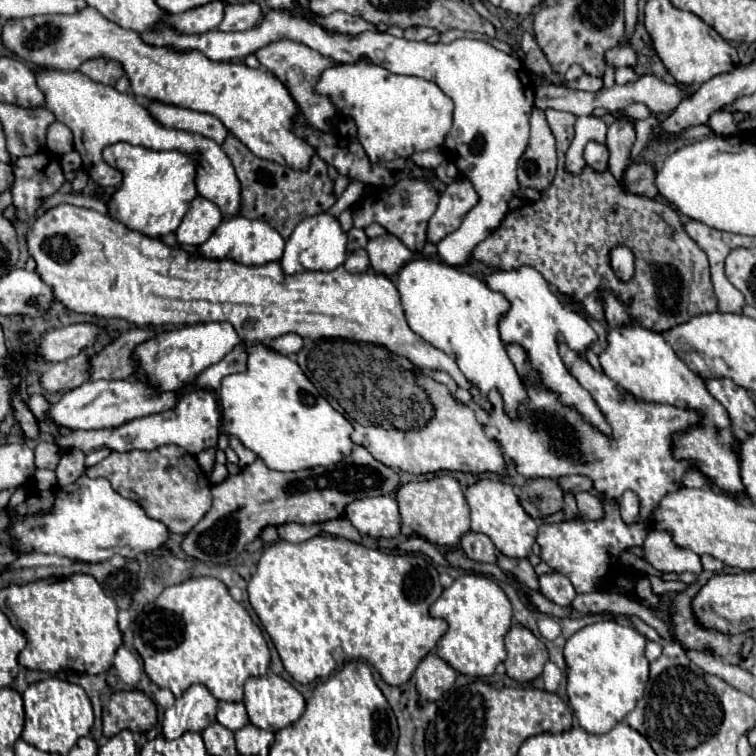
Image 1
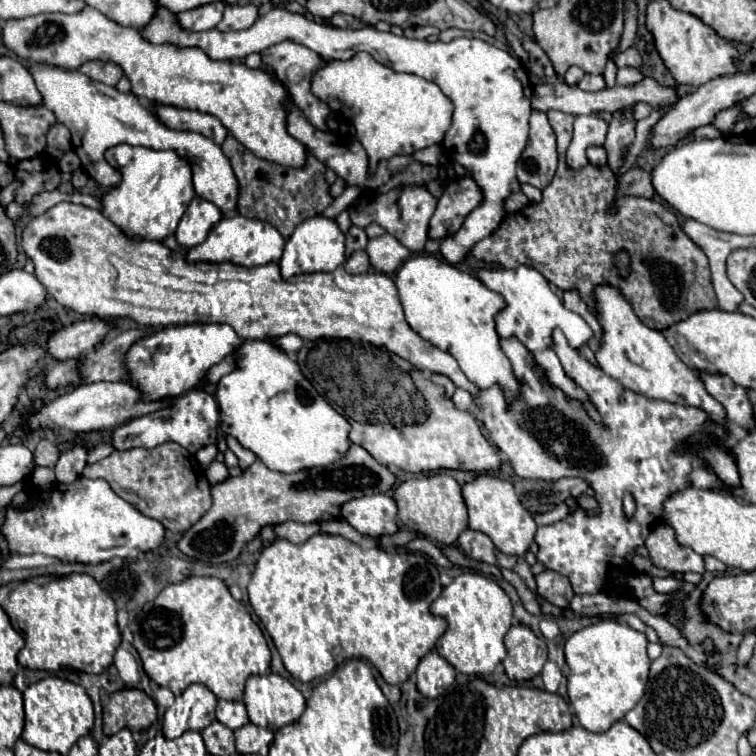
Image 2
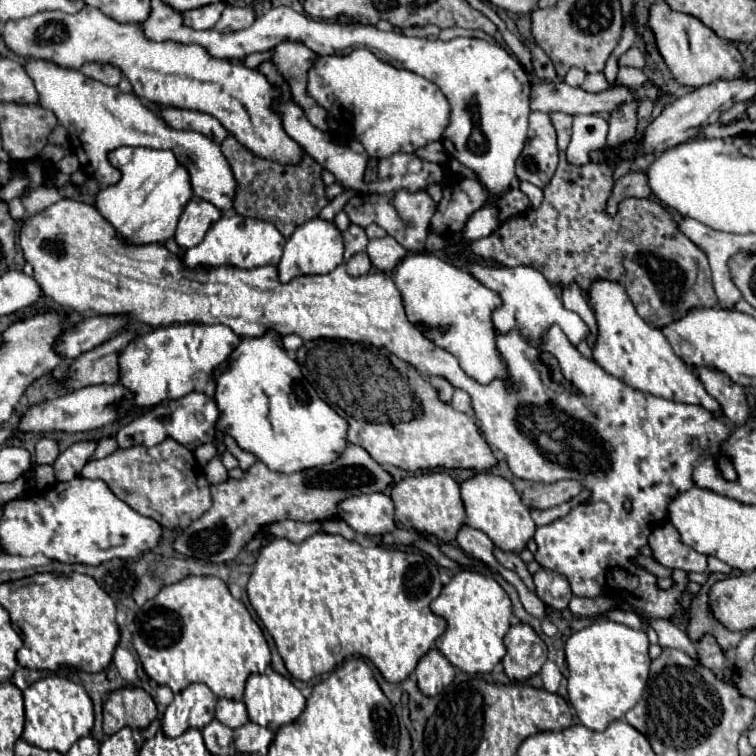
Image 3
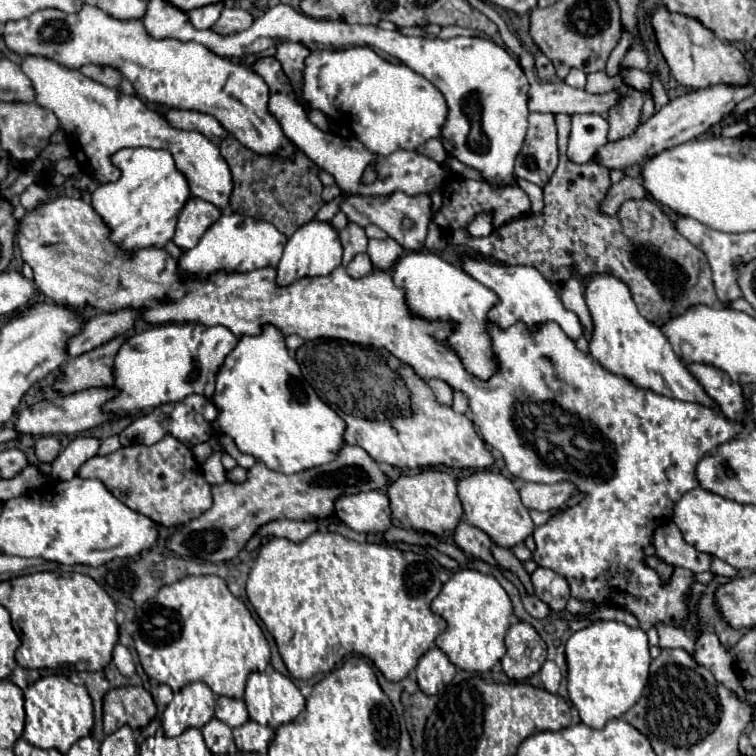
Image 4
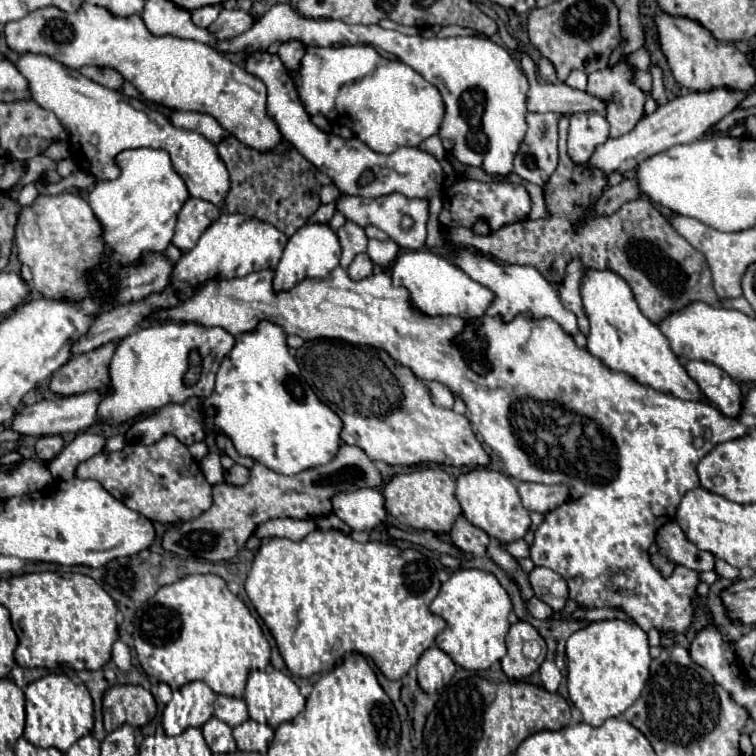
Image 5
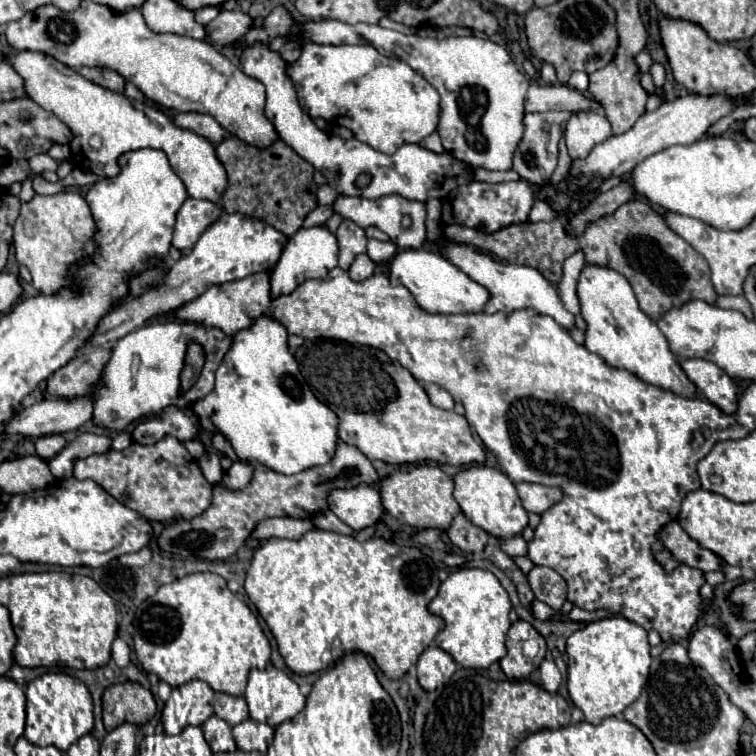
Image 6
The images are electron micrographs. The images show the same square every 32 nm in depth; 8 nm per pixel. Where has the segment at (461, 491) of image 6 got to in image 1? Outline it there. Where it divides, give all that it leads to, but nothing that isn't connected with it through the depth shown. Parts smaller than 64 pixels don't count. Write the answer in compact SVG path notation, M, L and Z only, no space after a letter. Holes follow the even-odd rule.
M482 478L470 486L466 486L464 496L468 500L470 506L470 528L472 532L482 532L486 534L494 546L510 558L526 558L532 552L532 544L536 540L536 532L538 526L536 522L528 516L528 512L524 512L524 508L520 506L514 488L502 480L490 480L490 478Z

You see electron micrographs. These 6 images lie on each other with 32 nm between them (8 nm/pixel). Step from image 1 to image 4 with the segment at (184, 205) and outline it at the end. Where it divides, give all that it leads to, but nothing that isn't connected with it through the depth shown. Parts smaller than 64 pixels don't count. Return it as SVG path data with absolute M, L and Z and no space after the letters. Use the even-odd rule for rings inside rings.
M124 148L112 156L112 162L122 172L120 180L102 184L90 194L92 208L110 228L108 238L130 256L142 248L164 248L174 236L182 206L190 198L188 184L182 172L176 170L172 154L154 148Z

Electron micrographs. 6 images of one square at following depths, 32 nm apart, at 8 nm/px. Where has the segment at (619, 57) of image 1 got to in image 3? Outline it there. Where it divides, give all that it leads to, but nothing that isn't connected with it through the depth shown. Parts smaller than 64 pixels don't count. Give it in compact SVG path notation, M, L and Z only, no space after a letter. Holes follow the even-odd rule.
M632 46L622 58L620 58L620 66L632 66L632 68L644 68L646 66L646 58L644 58L644 54L636 48L636 46Z

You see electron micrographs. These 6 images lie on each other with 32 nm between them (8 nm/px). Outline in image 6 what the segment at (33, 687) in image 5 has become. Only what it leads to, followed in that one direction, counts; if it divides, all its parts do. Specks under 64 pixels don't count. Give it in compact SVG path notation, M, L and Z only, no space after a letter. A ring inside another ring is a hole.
M48 672L38 676L26 686L26 730L24 736L36 746L56 746L68 750L80 736L90 734L94 728L92 696L86 684L68 674Z

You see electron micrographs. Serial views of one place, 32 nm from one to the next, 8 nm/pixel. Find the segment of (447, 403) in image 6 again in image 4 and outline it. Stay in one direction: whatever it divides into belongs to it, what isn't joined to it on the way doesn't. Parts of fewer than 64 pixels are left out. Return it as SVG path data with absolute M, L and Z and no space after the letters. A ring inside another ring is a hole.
M428 380L428 386L434 390L438 404L452 406L452 388L448 384L444 384L442 380Z

